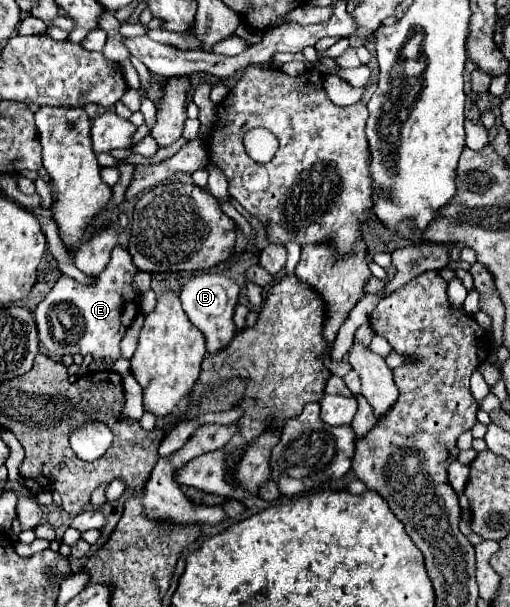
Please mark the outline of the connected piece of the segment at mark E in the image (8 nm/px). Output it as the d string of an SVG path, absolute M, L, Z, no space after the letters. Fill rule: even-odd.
M115 246L111 252L111 262L95 278L93 286L83 286L69 276L61 276L51 288L47 298L35 308L35 324L39 330L41 346L47 356L87 356L99 358L119 358L119 342L133 322L139 308L139 294L133 290L131 282L137 268L129 252L121 246Z

